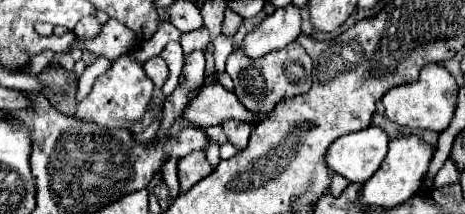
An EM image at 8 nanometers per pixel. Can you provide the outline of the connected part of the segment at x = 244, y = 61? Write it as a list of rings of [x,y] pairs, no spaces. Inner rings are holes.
[[[291,43],[281,51],[271,51],[259,59],[251,59],[243,49],[235,49],[227,59],[227,73],[235,81],[239,101],[259,115],[267,115],[281,99],[295,97],[311,87],[311,59],[297,43]]]

